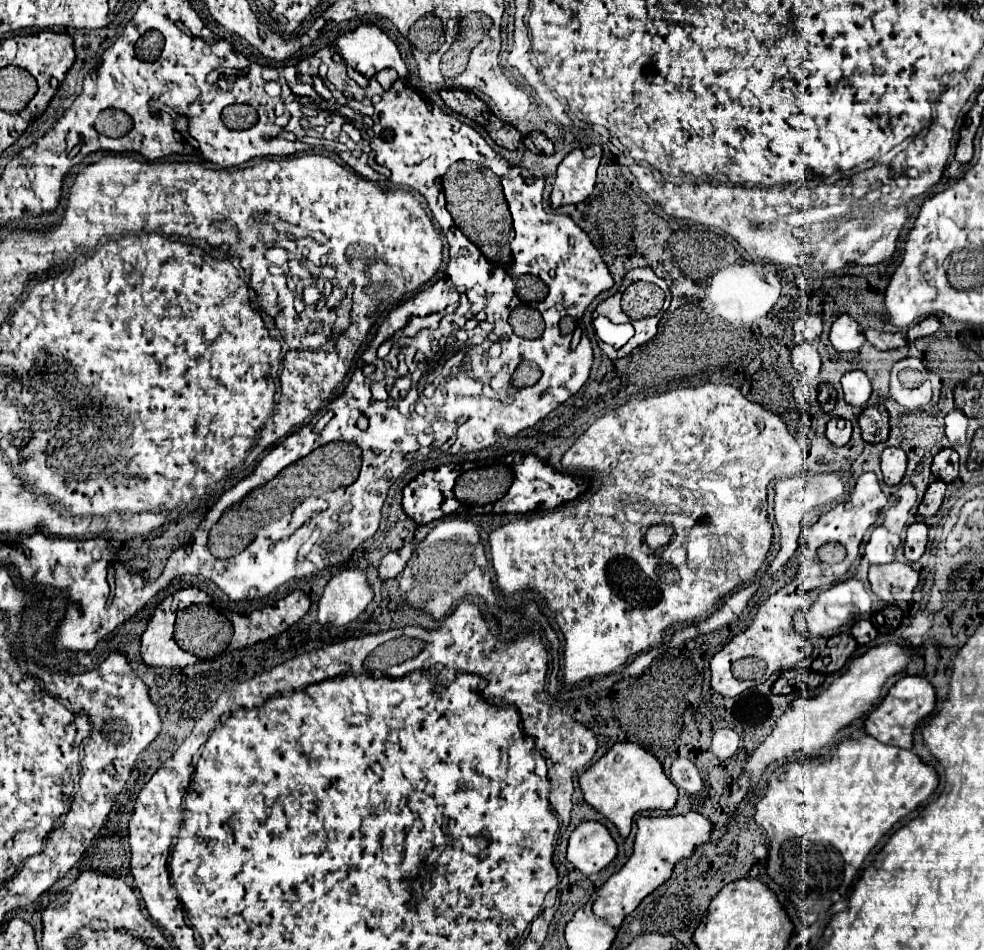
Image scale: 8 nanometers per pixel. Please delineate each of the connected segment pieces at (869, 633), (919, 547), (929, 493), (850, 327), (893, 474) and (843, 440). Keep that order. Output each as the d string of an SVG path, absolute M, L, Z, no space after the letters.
M860 620L860 622L856 622L856 626L852 626L850 634L854 636L854 640L858 644L864 646L864 644L870 644L876 638L876 628L868 620Z
M914 522L908 526L904 544L904 556L908 562L916 562L924 554L926 538L928 538L928 526L924 522Z
M936 480L928 486L924 498L922 498L922 504L918 506L918 514L922 518L930 518L936 514L936 510L942 506L944 502L944 492L946 492L946 484L942 480Z
M842 314L830 328L830 342L838 352L854 352L866 342L866 338L858 322L848 314Z
M884 448L882 452L882 474L886 484L900 484L906 472L906 452L902 448Z
M832 418L826 426L826 438L834 444L834 446L846 446L852 434L852 424L844 418Z

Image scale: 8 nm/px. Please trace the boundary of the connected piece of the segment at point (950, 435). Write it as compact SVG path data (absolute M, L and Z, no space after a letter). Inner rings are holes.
M952 410L946 414L946 438L950 444L964 444L966 442L966 428L968 428L968 418L960 410Z

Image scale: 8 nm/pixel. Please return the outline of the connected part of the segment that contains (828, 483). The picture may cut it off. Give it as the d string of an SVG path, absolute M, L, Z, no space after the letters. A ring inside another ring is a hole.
M800 474L800 476L794 476L794 478L780 480L774 490L776 490L774 520L776 520L776 526L780 528L780 552L774 558L774 562L770 562L770 566L766 570L768 576L774 574L774 572L778 572L794 556L794 552L798 548L800 534L802 534L802 528L800 528L802 516L808 510L812 510L814 506L836 502L842 496L842 492L844 492L844 484L834 474Z

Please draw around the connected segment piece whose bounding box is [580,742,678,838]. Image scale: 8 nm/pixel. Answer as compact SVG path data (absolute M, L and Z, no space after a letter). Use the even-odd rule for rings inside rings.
M626 742L614 744L596 764L592 764L580 776L580 788L584 800L610 820L622 838L628 838L634 814L640 810L670 810L678 798L678 788L666 778L662 764L638 744Z

